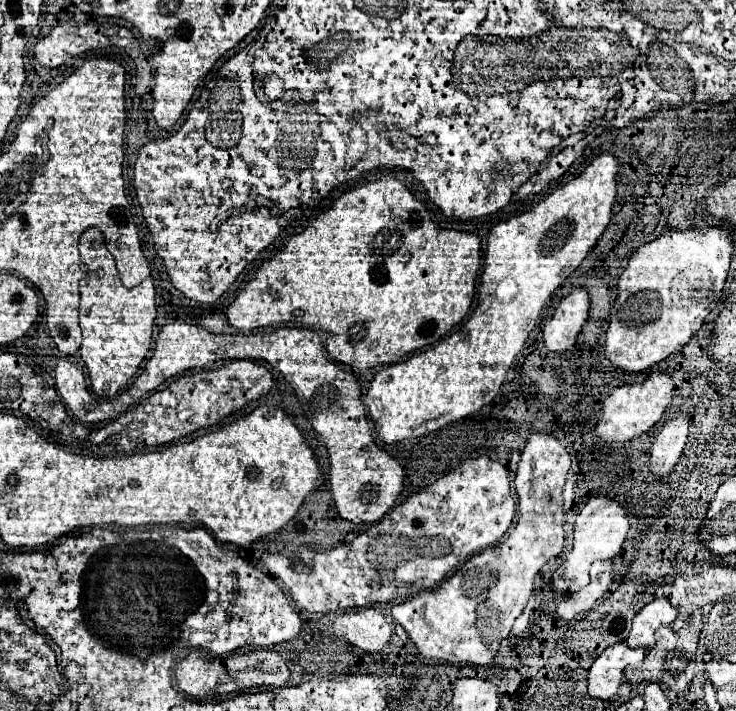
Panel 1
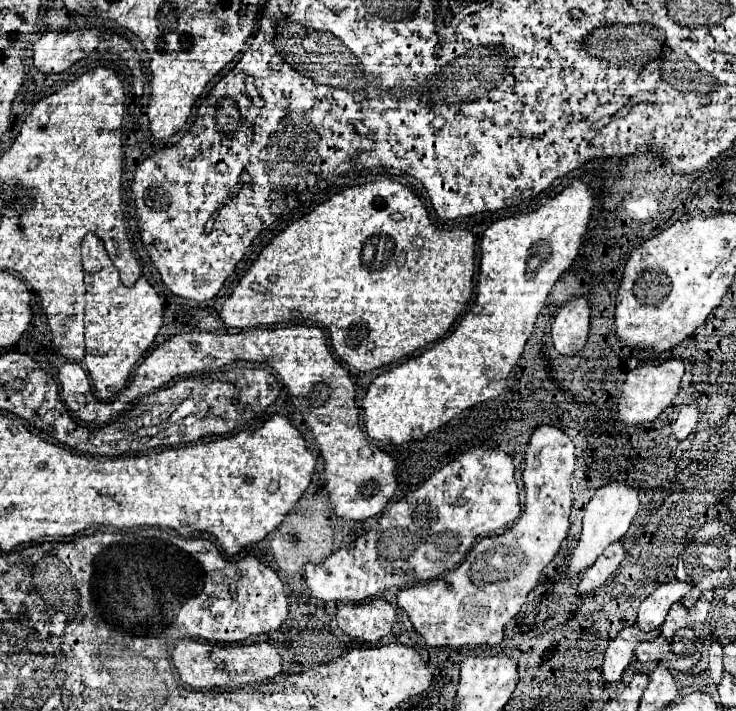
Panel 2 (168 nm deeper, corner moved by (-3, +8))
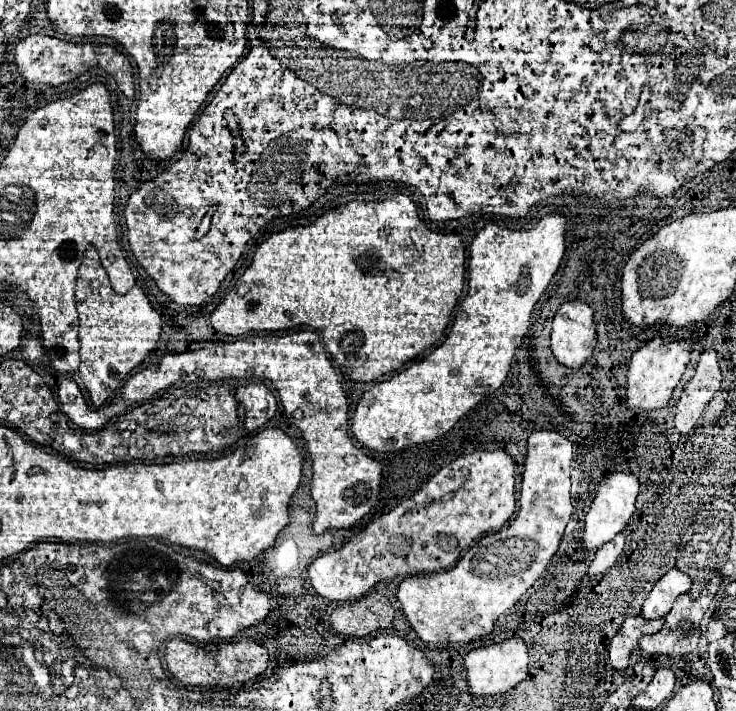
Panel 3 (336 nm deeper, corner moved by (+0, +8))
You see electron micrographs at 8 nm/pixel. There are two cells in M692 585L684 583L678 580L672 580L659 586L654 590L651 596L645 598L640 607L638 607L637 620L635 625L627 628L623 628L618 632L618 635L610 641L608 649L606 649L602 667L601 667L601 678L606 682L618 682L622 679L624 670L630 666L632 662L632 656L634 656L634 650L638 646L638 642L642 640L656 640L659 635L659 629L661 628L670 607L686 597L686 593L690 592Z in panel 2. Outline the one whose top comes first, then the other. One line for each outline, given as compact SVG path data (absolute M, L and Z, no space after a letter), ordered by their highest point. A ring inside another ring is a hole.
M678 580L660 585L651 596L640 603L635 622L636 627L645 633L659 631L670 607L681 602L691 589L692 585Z
M636 625L623 628L618 635L610 641L608 649L606 649L602 667L601 678L606 682L618 682L622 679L624 670L630 666L634 650L638 646L638 642L642 640L656 640L659 631L645 633L640 631Z

